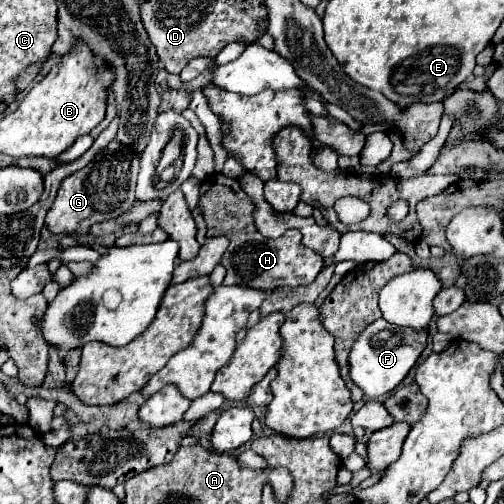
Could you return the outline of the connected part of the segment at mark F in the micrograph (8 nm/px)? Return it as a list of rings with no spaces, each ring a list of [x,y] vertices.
[[[376,319],[352,343],[348,357],[352,383],[358,385],[364,391],[364,395],[370,399],[390,393],[414,367],[416,359],[426,347],[426,339],[428,339],[426,331],[424,335],[412,335],[412,331],[404,331],[404,327],[392,327],[392,323],[384,319]]]

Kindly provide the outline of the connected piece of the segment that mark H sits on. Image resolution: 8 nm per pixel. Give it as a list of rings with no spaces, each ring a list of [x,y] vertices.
[[[210,175],[200,185],[200,209],[206,221],[206,237],[226,237],[230,241],[228,249],[222,255],[222,265],[226,269],[226,277],[222,285],[242,285],[254,287],[260,291],[272,291],[276,287],[298,287],[308,285],[316,279],[316,275],[324,267],[324,259],[320,255],[308,251],[302,245],[302,235],[298,229],[288,229],[280,239],[266,239],[258,233],[252,221],[254,205],[250,197],[242,191],[238,179],[230,179],[224,175]]]

